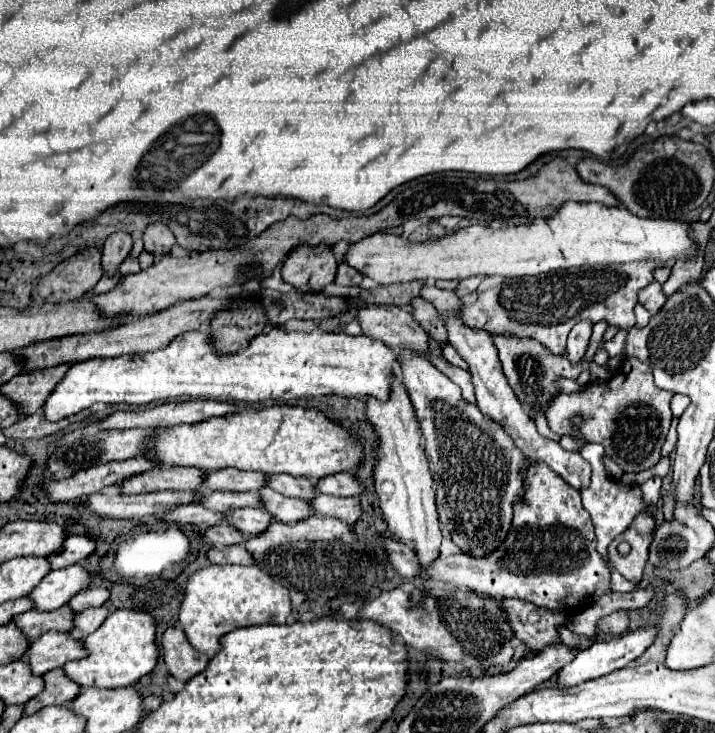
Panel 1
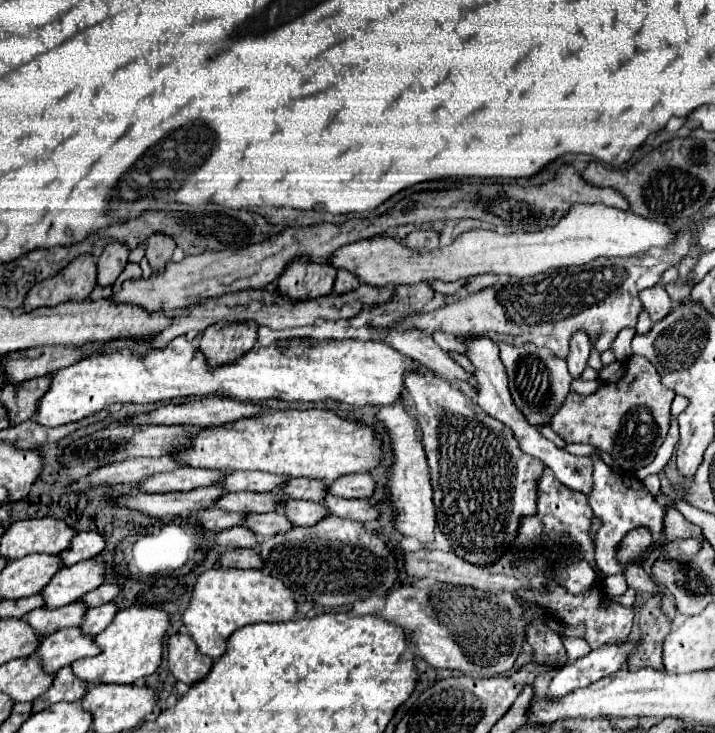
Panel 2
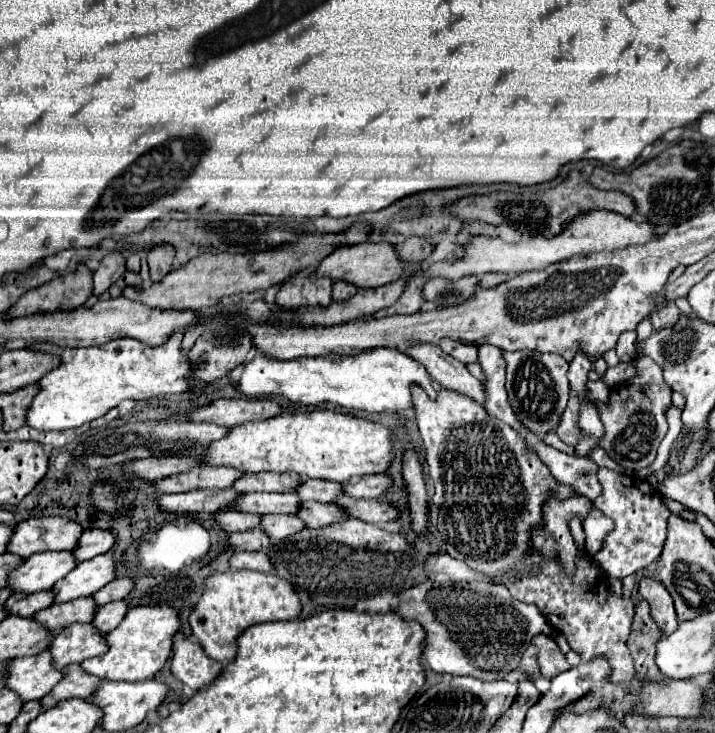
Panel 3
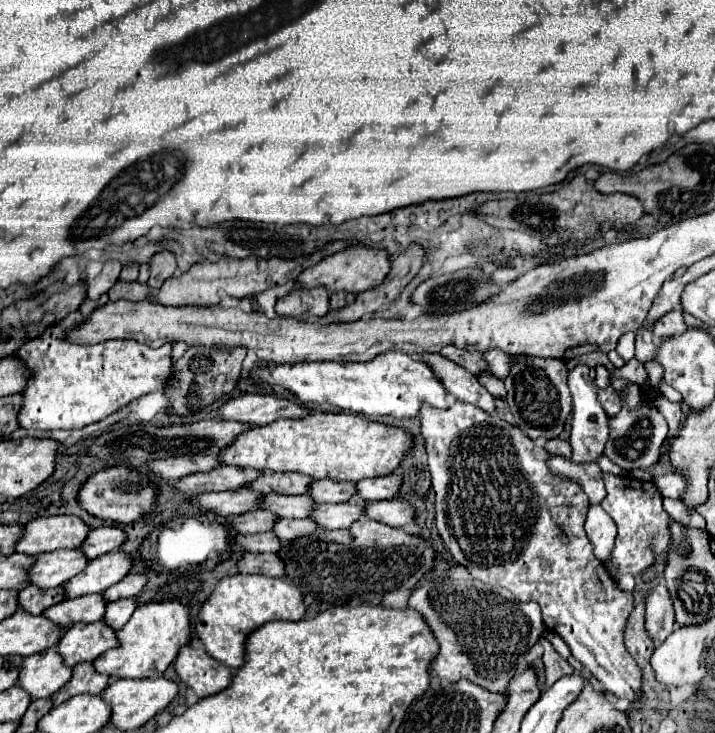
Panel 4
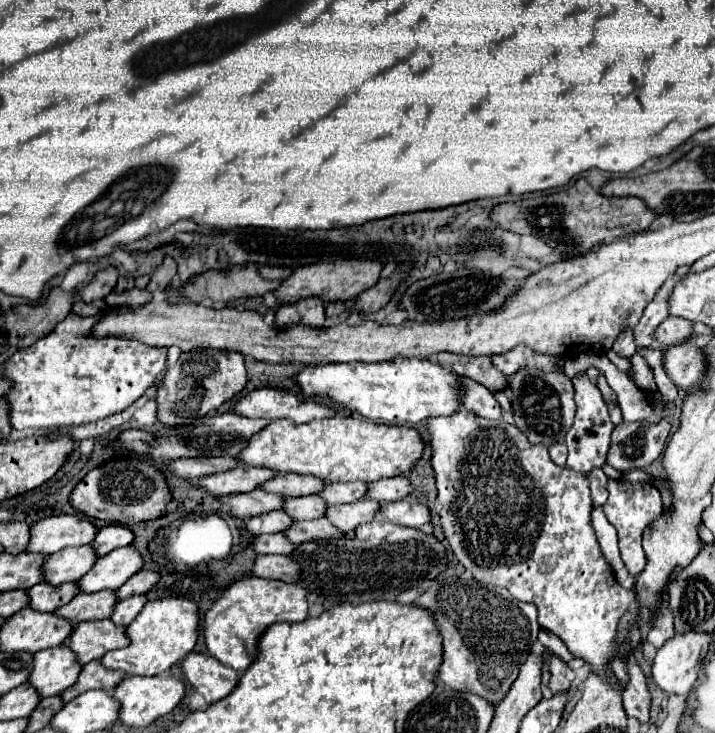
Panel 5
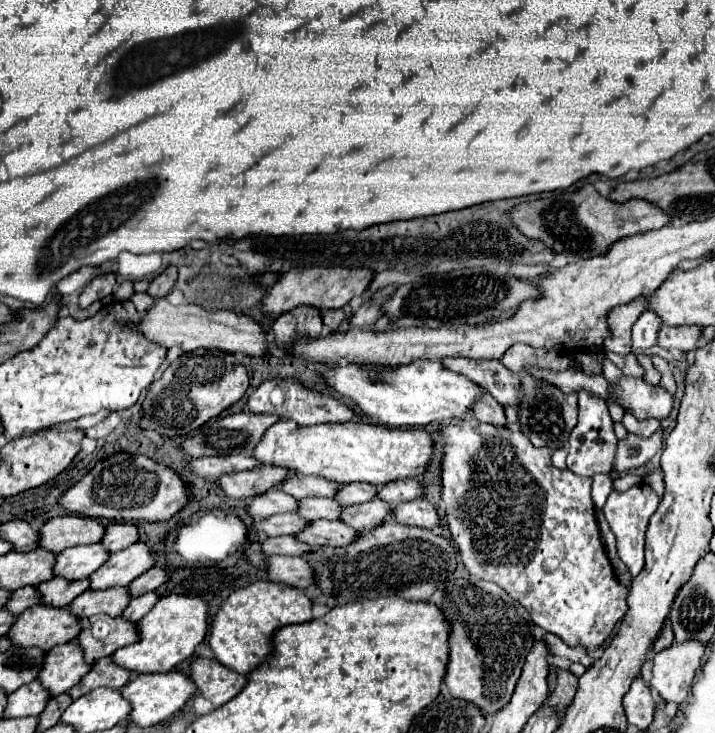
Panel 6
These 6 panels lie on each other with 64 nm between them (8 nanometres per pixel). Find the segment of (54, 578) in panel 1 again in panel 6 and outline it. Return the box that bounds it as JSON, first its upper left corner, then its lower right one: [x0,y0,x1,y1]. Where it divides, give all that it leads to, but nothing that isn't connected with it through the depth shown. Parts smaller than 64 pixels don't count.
[88,542,154,590]

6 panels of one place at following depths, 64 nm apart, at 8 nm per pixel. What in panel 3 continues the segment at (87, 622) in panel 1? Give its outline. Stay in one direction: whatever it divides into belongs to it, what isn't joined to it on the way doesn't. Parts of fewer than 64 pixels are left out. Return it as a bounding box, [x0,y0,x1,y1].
[92,600,128,634]

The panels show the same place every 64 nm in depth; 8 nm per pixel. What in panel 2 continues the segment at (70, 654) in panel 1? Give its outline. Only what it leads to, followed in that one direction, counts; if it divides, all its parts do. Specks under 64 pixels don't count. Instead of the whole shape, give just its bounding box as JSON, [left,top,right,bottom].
[36,628,100,674]

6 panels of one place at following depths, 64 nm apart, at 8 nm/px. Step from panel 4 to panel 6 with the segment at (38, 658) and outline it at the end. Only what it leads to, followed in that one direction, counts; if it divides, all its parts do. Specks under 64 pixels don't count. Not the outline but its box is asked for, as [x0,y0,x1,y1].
[38,642,92,696]

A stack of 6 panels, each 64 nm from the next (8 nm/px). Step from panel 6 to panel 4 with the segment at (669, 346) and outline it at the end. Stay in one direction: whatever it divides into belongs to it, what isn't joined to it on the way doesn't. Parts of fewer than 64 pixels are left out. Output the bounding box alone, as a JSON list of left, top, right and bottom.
[652,308,688,338]

